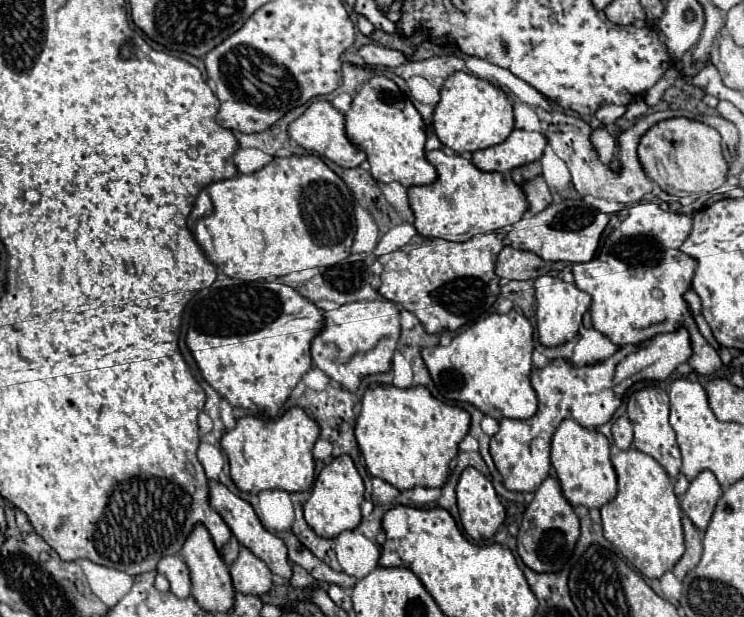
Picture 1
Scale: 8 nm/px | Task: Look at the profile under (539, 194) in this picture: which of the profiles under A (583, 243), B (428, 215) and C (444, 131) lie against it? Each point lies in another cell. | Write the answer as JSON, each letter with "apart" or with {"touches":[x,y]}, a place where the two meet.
{"A":{"touches":[541,210]},"B":{"touches":[525,196]},"C":"apart"}

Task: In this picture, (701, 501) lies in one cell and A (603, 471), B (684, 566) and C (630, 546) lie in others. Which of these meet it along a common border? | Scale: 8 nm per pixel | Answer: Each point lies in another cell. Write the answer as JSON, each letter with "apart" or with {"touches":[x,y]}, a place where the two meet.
{"A":"apart","B":{"touches":[692,522]},"C":{"touches":[680,506]}}

